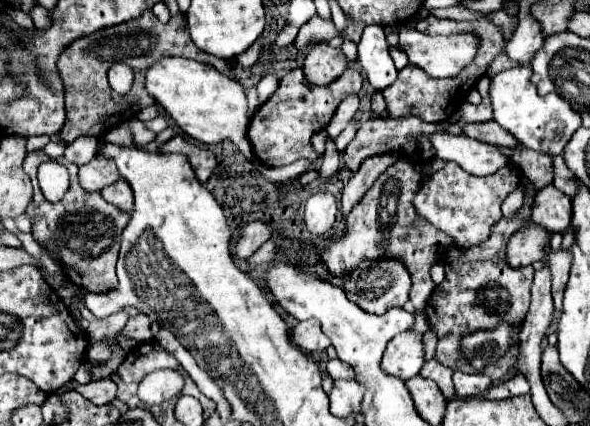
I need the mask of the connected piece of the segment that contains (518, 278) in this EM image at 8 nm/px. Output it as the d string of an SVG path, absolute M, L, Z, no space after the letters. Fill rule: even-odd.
M523 203L521 209L513 217L503 217L497 225L493 225L491 235L485 243L477 247L463 249L463 253L445 263L445 279L437 285L427 301L425 315L433 329L439 335L435 359L451 369L473 371L469 363L463 361L459 351L459 341L463 335L469 335L477 329L493 329L501 319L511 323L521 323L527 315L531 301L531 285L533 285L533 267L513 269L505 263L505 247L509 237L531 217L531 203Z

